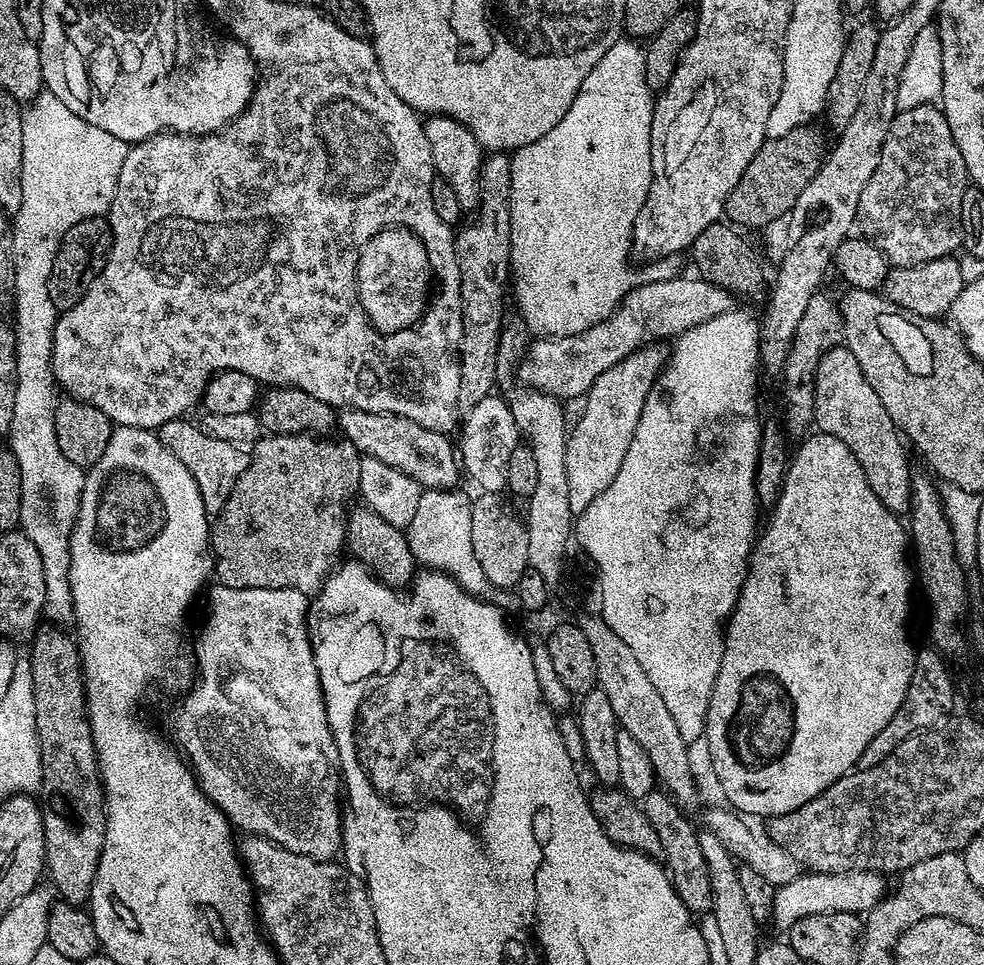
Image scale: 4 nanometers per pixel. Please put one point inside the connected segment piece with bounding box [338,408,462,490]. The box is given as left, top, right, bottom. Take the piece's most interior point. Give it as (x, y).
(427, 456)

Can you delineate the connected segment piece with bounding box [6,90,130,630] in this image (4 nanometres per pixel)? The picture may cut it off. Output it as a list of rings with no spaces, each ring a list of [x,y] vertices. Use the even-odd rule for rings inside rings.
[[[41,90],[32,97],[22,112],[22,162],[20,172],[21,206],[14,213],[11,230],[14,240],[14,307],[16,306],[16,357],[18,358],[18,387],[14,393],[14,418],[12,429],[6,437],[7,447],[20,467],[22,502],[20,503],[20,524],[24,535],[38,546],[44,563],[46,578],[46,598],[44,599],[44,616],[55,627],[64,630],[75,621],[74,598],[68,577],[70,554],[68,538],[72,534],[72,525],[76,522],[80,495],[84,489],[85,469],[74,466],[62,449],[58,447],[58,434],[54,430],[54,414],[58,403],[58,385],[52,375],[52,343],[58,319],[58,311],[47,296],[47,283],[50,282],[51,267],[54,256],[58,253],[63,235],[75,223],[92,217],[103,217],[114,202],[118,190],[118,174],[122,174],[122,162],[126,162],[129,145],[98,126],[90,126],[62,98]]]

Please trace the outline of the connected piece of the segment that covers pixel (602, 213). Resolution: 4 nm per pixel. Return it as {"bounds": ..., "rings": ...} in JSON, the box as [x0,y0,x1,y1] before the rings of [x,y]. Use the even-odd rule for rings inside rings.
{"bounds":[508,38,654,338],"rings":[[[621,38],[621,39],[618,39],[618,40],[616,40],[616,41],[615,41],[615,42],[614,42],[614,46],[610,46],[610,50],[606,50],[606,54],[602,54],[602,58],[598,58],[598,66],[594,66],[594,70],[590,70],[590,74],[586,74],[586,82],[582,82],[582,86],[581,86],[581,87],[580,87],[580,89],[579,89],[579,90],[578,90],[578,94],[577,94],[577,95],[576,95],[576,97],[575,97],[575,98],[574,98],[574,102],[570,102],[570,110],[566,110],[566,114],[565,114],[565,115],[564,115],[564,117],[563,117],[563,118],[562,118],[562,122],[558,122],[558,126],[554,126],[554,130],[550,130],[550,134],[546,134],[546,135],[545,135],[545,136],[543,136],[543,137],[542,137],[542,138],[538,138],[538,142],[530,142],[530,143],[529,143],[529,144],[528,144],[528,145],[527,145],[527,146],[526,146],[526,147],[524,147],[524,148],[517,148],[517,149],[515,149],[515,151],[513,151],[513,152],[512,152],[512,153],[511,153],[511,156],[510,156],[510,159],[511,159],[511,161],[512,161],[512,169],[511,169],[511,170],[510,170],[510,198],[509,198],[509,199],[508,199],[508,201],[509,201],[509,202],[510,202],[510,250],[511,250],[511,251],[512,251],[512,263],[511,263],[511,265],[510,265],[510,284],[511,284],[511,287],[513,287],[513,286],[514,286],[514,287],[516,287],[516,300],[517,300],[517,302],[518,302],[518,303],[520,303],[520,312],[521,312],[521,314],[522,314],[522,315],[524,315],[524,320],[525,320],[525,321],[524,321],[524,320],[523,320],[523,323],[524,323],[524,324],[525,324],[525,325],[527,325],[527,327],[528,327],[528,328],[529,328],[529,329],[531,329],[531,331],[532,331],[532,332],[533,332],[533,330],[534,330],[534,331],[536,331],[536,334],[539,334],[539,335],[540,335],[540,336],[541,336],[541,337],[544,337],[544,338],[547,338],[547,337],[550,337],[550,336],[578,336],[578,335],[580,335],[580,333],[582,333],[582,332],[584,332],[584,331],[586,331],[586,330],[587,330],[587,328],[593,328],[593,326],[595,326],[595,324],[601,324],[601,322],[602,322],[602,321],[604,321],[604,320],[608,320],[608,319],[610,319],[610,318],[611,318],[611,316],[612,316],[612,315],[614,315],[614,313],[616,313],[616,309],[617,309],[617,308],[619,308],[619,306],[620,306],[620,303],[621,303],[621,302],[623,302],[623,301],[624,301],[624,297],[625,297],[625,296],[627,296],[627,295],[628,295],[628,293],[629,293],[629,292],[631,292],[631,291],[632,291],[632,289],[633,289],[633,288],[635,288],[635,287],[637,287],[637,284],[638,284],[638,279],[637,279],[637,280],[636,280],[636,272],[635,272],[635,270],[634,270],[634,269],[632,269],[632,268],[631,268],[631,266],[630,266],[630,265],[628,265],[628,256],[629,256],[629,260],[630,260],[630,253],[631,253],[631,252],[632,252],[632,231],[633,231],[633,230],[634,230],[634,220],[635,220],[635,219],[636,219],[636,218],[638,218],[638,210],[642,210],[642,202],[646,202],[646,194],[647,194],[647,192],[648,192],[648,191],[649,191],[649,190],[650,190],[650,182],[651,182],[651,181],[652,181],[652,143],[651,143],[651,142],[650,142],[650,134],[651,134],[651,133],[652,133],[652,110],[653,110],[653,107],[654,107],[654,92],[653,92],[653,89],[651,89],[651,88],[649,88],[649,87],[648,87],[648,83],[647,83],[647,82],[646,82],[646,66],[645,66],[645,65],[644,65],[644,48],[643,48],[643,47],[641,47],[641,45],[639,45],[639,46],[638,46],[638,45],[636,45],[636,44],[639,44],[639,43],[637,43],[637,41],[636,41],[636,40],[635,40],[635,39],[632,39],[632,38]]]}

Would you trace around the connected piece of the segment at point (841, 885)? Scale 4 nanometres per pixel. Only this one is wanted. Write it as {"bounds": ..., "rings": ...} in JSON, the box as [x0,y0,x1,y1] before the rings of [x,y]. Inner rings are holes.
{"bounds":[770,870,886,930],"rings":[[[819,870],[807,872],[796,876],[794,882],[786,882],[776,889],[770,920],[781,930],[792,928],[794,922],[798,922],[798,918],[806,918],[810,914],[831,912],[867,914],[886,895],[885,877],[878,872],[843,872],[833,876],[829,872]]]}

